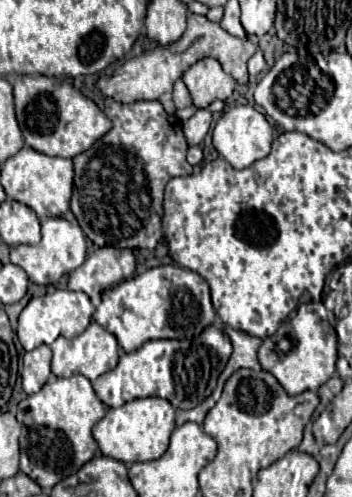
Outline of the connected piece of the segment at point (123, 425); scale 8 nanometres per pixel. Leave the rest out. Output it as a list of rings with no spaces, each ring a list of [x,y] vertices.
[[[144,397],[134,399],[118,409],[108,409],[104,419],[100,419],[92,433],[102,451],[102,455],[118,459],[126,465],[136,461],[154,461],[164,455],[168,449],[170,433],[174,431],[174,407],[160,397]]]

